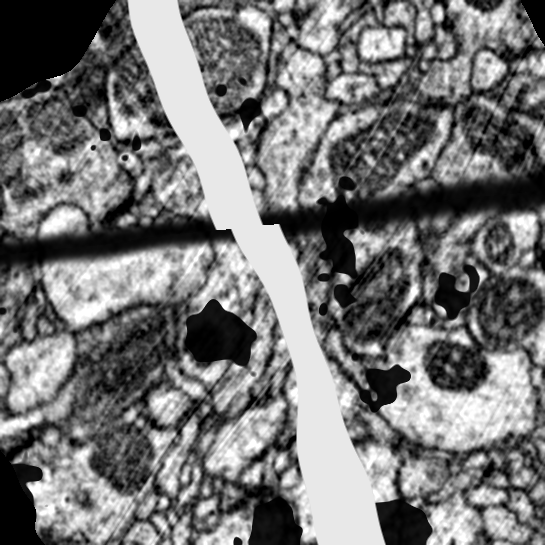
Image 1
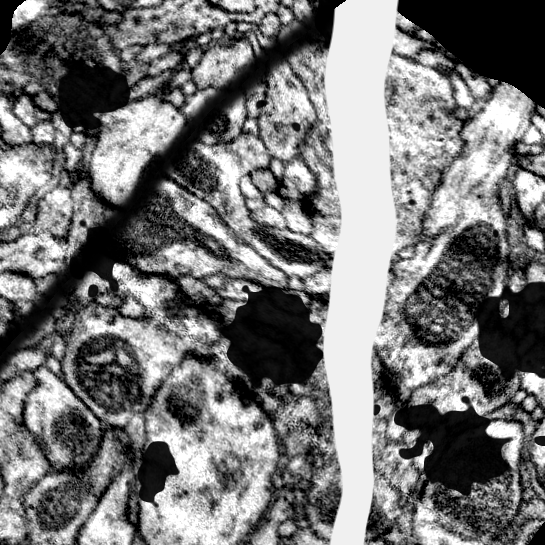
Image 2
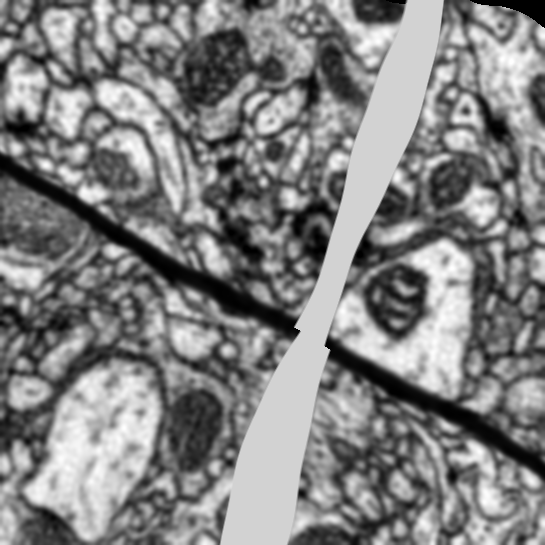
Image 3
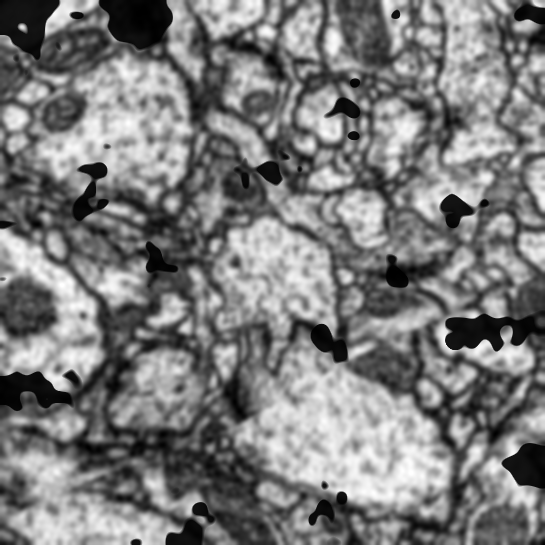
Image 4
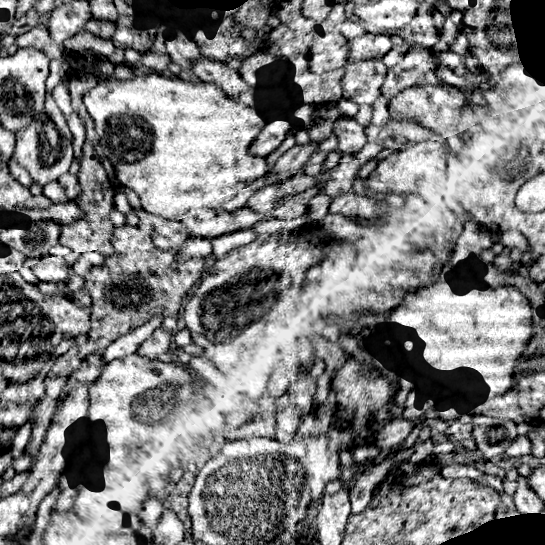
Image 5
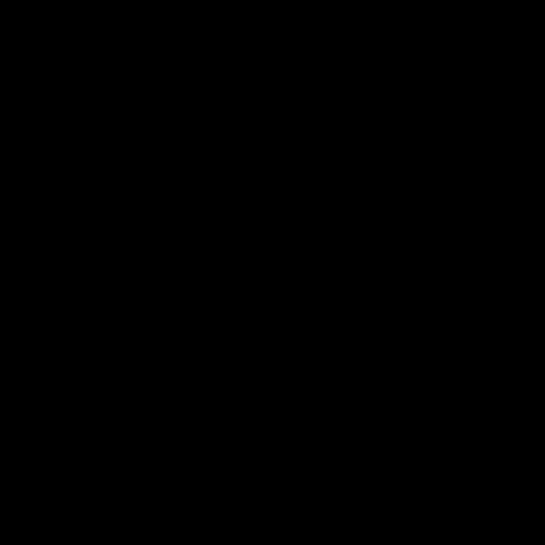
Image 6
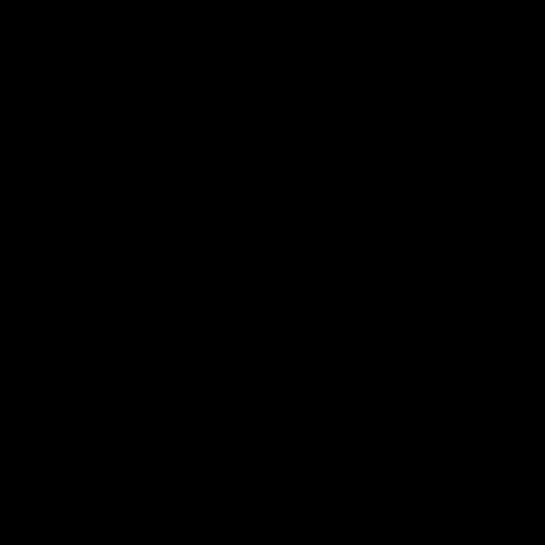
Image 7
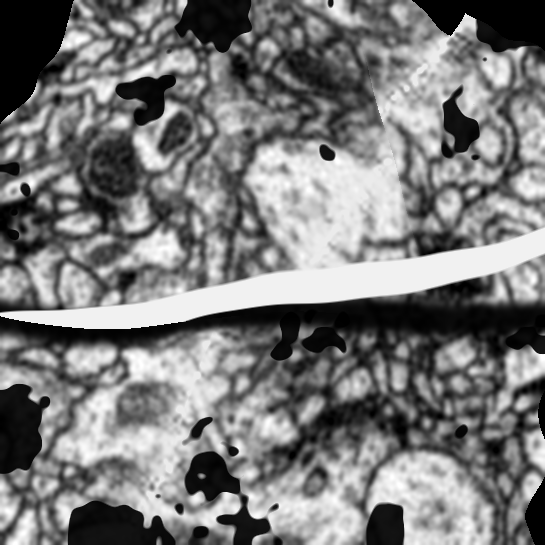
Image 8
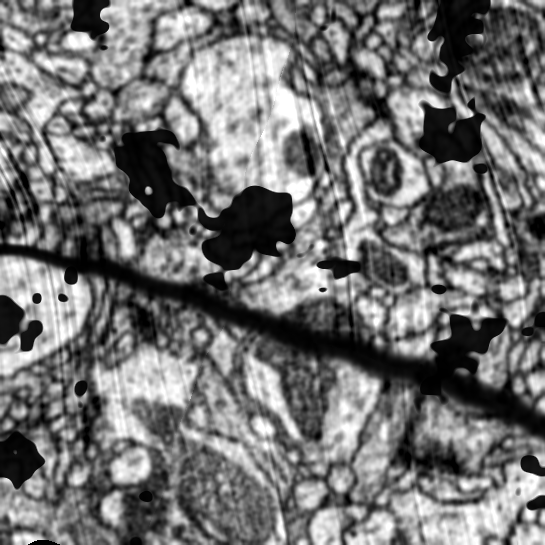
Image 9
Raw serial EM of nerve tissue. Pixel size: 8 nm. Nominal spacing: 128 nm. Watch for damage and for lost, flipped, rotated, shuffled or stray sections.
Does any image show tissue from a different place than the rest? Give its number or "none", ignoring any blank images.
4

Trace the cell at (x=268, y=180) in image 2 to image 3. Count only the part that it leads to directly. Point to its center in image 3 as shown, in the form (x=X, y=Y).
(x=298, y=156)

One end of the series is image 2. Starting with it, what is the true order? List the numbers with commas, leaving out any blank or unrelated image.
2, 1, 3, 5, 9, 8

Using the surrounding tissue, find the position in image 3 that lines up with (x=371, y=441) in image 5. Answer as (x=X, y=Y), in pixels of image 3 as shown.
(x=18, y=340)

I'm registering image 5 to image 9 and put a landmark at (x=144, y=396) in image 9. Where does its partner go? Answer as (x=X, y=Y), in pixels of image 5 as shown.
(x=328, y=435)

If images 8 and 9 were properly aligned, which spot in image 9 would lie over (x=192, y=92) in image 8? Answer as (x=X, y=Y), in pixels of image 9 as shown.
(x=385, y=122)

